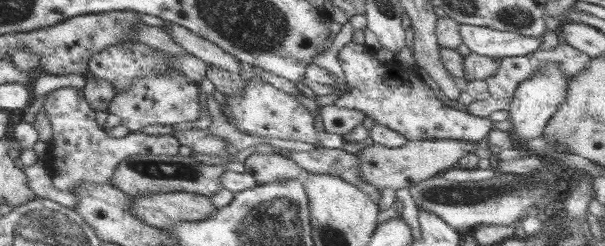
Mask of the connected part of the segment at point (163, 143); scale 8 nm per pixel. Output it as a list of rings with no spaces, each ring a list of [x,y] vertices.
[[[60,88],[46,96],[41,110],[46,112],[52,124],[52,141],[44,167],[50,172],[53,185],[61,191],[70,191],[80,183],[108,184],[113,170],[122,160],[142,153],[152,155],[176,155],[180,144],[174,136],[147,136],[130,132],[125,138],[111,138],[96,123],[95,110],[85,100],[85,94],[78,88]]]

